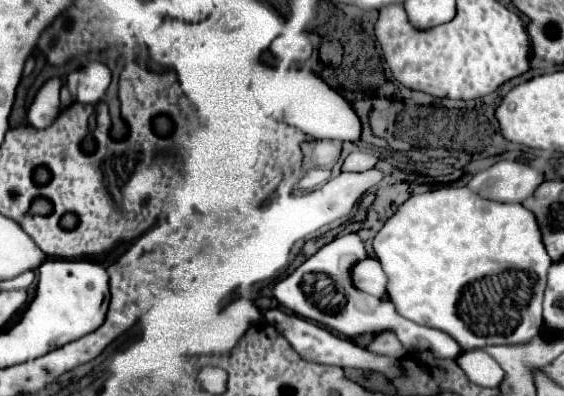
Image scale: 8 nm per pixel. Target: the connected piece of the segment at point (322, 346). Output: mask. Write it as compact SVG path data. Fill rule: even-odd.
M271 308L265 312L265 318L271 326L277 328L277 332L281 332L289 344L309 362L317 362L317 364L333 364L333 366L341 366L341 368L363 368L363 370L379 370L383 372L387 378L393 378L393 376L399 376L401 370L397 366L397 360L395 358L389 358L389 356L381 356L381 354L373 354L357 344L353 344L351 340L347 338L339 338L335 336L333 332L329 332L327 328L323 326L317 326L315 322L309 322L305 318L299 318L295 314L287 314L279 308Z

